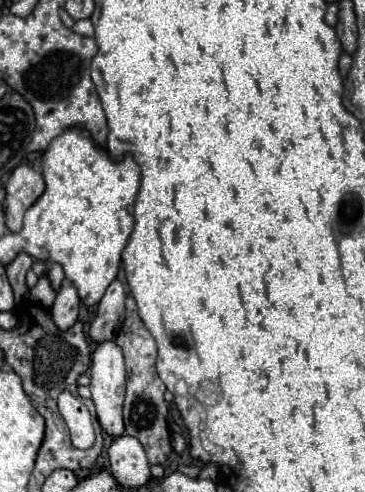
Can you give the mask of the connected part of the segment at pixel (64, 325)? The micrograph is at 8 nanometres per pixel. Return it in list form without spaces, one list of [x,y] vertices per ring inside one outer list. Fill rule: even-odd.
[[[65,279],[51,307],[51,317],[59,329],[67,331],[77,321],[77,315],[79,315],[79,295],[77,289]]]

